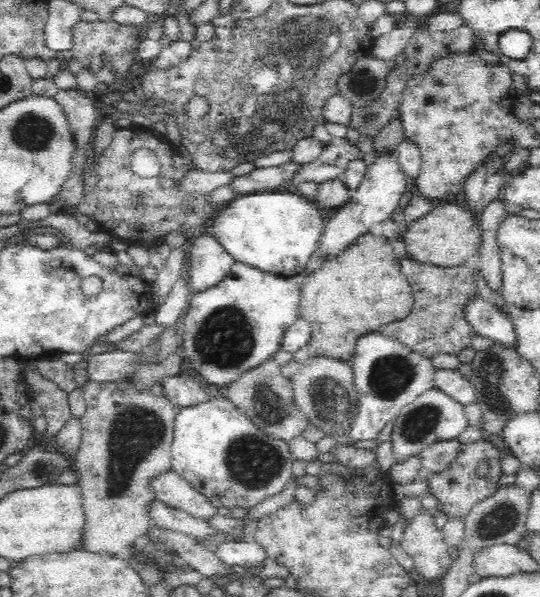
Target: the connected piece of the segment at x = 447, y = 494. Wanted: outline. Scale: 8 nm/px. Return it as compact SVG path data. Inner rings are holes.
M486 438L462 444L460 452L447 469L437 474L430 474L427 477L428 491L438 503L435 511L445 514L447 519L466 517L477 502L488 500L500 490L502 484L506 481L500 466L501 461L497 448ZM481 459L489 461L489 465L491 465L489 478L479 478L476 475L474 468Z

